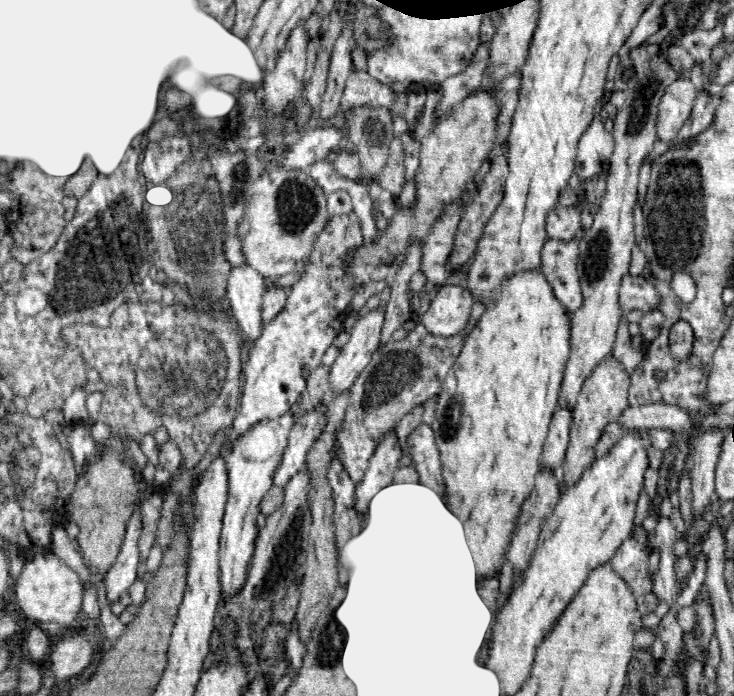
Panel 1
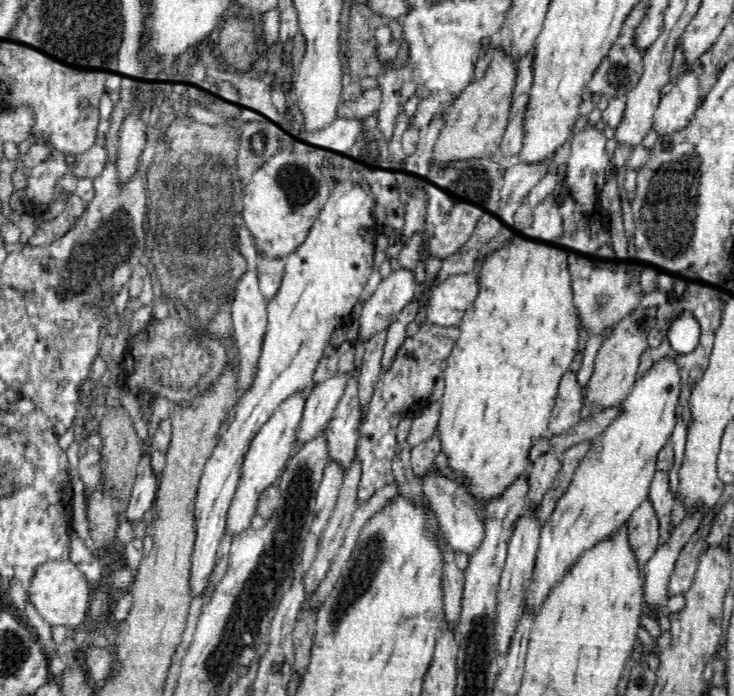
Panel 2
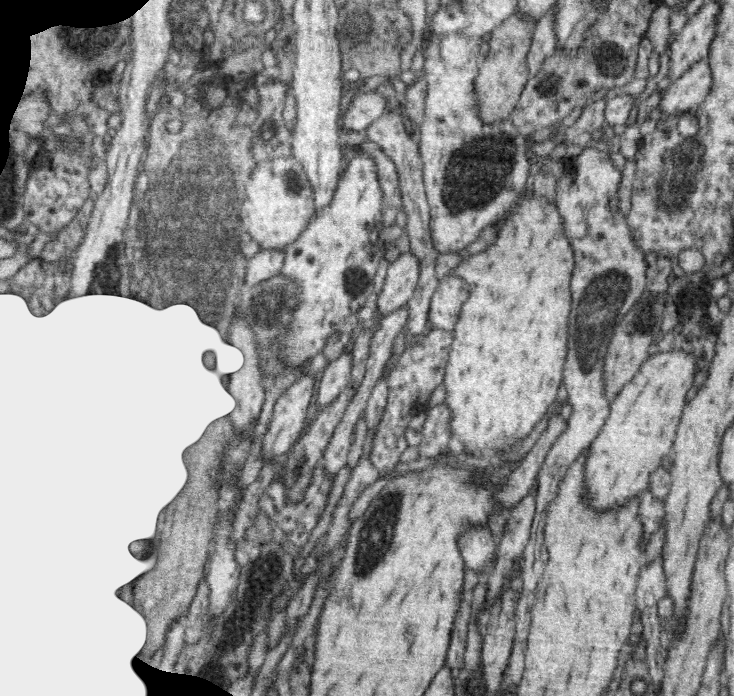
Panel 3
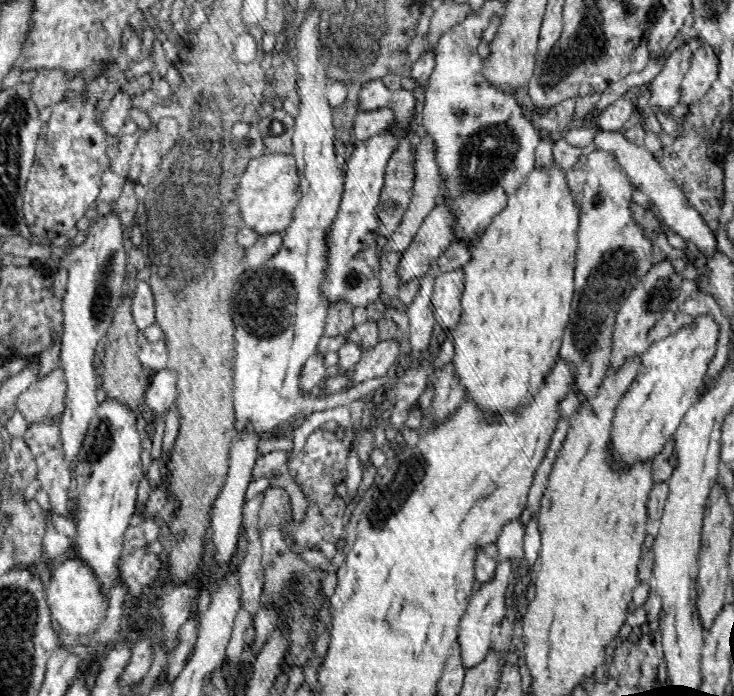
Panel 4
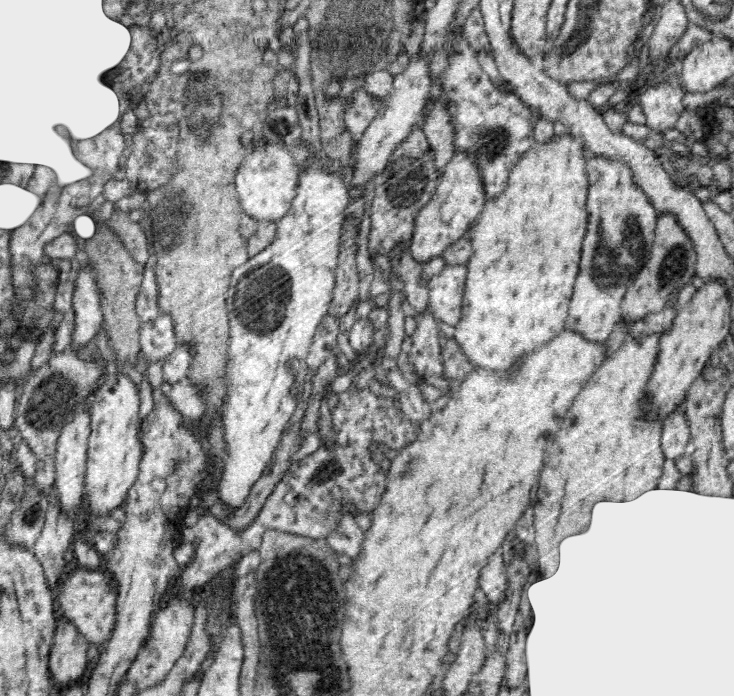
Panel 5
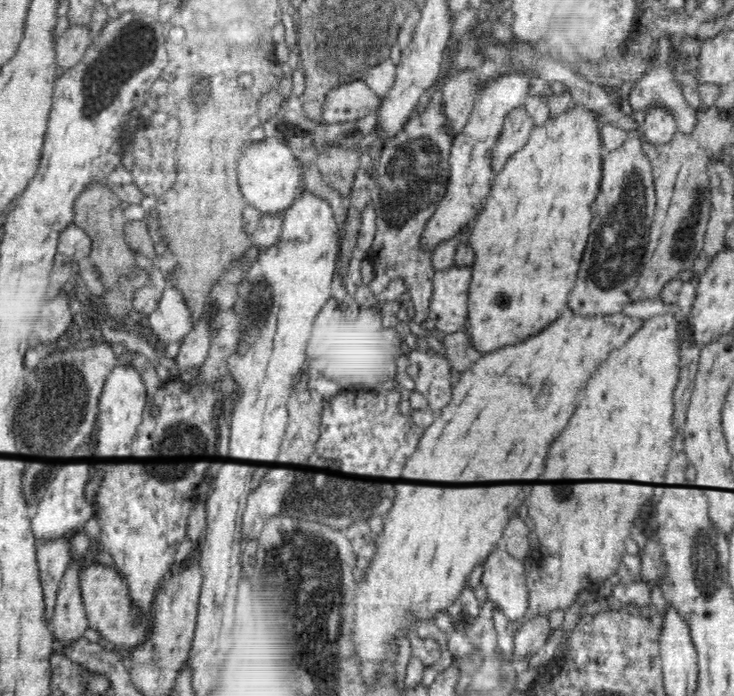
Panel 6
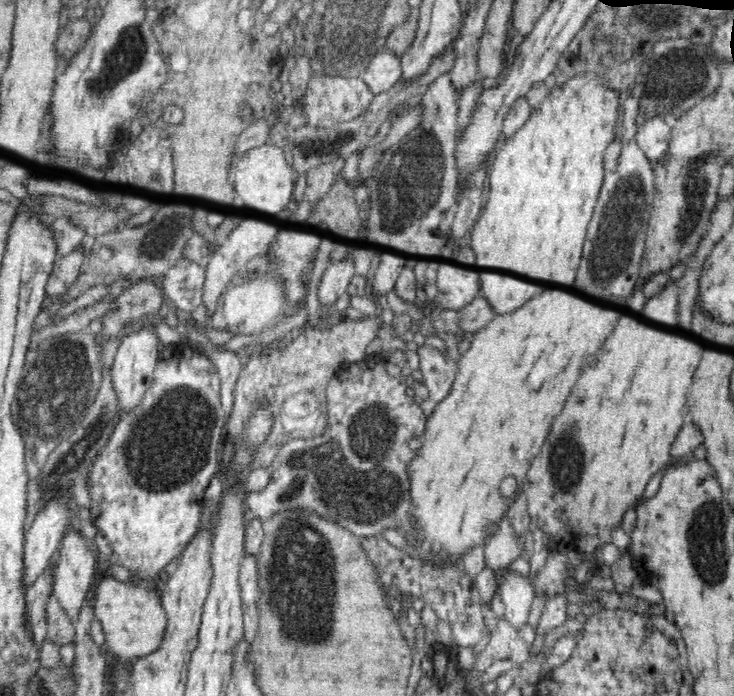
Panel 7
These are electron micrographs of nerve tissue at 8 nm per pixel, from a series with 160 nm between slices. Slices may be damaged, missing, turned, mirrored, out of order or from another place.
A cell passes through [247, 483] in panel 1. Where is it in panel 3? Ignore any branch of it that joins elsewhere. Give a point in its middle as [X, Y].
[291, 409]

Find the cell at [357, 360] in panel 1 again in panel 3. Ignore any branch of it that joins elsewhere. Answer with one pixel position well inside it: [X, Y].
[403, 276]

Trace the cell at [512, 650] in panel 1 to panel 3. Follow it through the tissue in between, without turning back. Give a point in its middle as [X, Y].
[643, 422]

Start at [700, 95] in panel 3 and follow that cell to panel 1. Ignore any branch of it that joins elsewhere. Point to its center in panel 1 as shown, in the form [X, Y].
[675, 109]

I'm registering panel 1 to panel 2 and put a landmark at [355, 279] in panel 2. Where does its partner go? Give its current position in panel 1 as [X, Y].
[353, 286]

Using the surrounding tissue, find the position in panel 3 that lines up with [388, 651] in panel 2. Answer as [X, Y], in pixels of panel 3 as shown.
[387, 653]

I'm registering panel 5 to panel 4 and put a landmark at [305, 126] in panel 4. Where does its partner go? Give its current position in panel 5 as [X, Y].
[305, 126]

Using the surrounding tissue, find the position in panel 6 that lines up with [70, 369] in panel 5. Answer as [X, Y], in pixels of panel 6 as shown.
[70, 377]

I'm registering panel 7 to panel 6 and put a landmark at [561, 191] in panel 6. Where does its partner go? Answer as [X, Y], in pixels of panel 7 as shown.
[558, 197]

